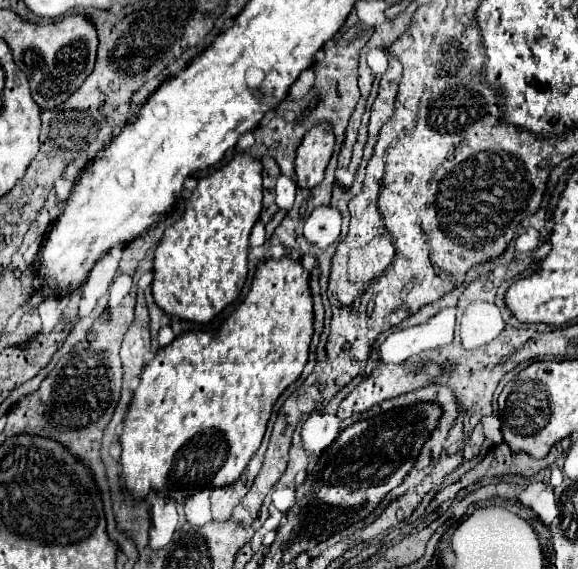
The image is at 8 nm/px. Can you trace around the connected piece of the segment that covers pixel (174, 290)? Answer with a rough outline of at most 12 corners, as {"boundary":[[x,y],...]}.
{"boundary":[[261,162],[199,180],[155,250],[151,292],[209,324],[241,294]]}

